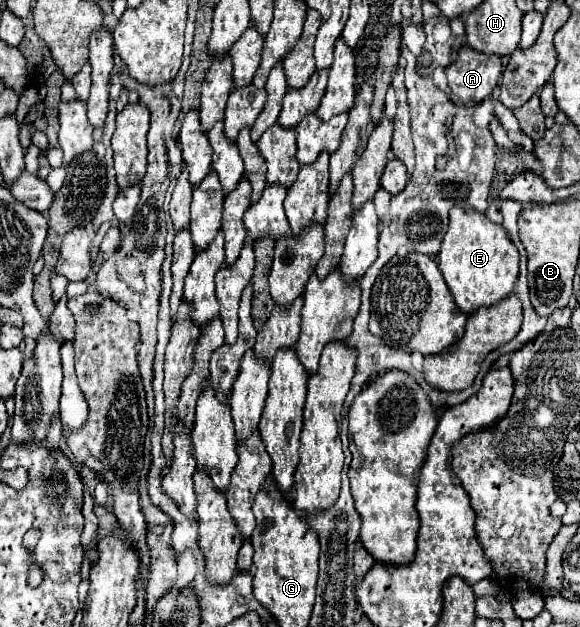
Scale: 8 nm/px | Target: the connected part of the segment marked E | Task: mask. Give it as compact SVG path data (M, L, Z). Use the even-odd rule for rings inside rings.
M450 209L450 227L442 239L438 267L446 279L458 309L466 315L488 307L512 293L518 277L518 249L502 225L492 223L476 209Z

